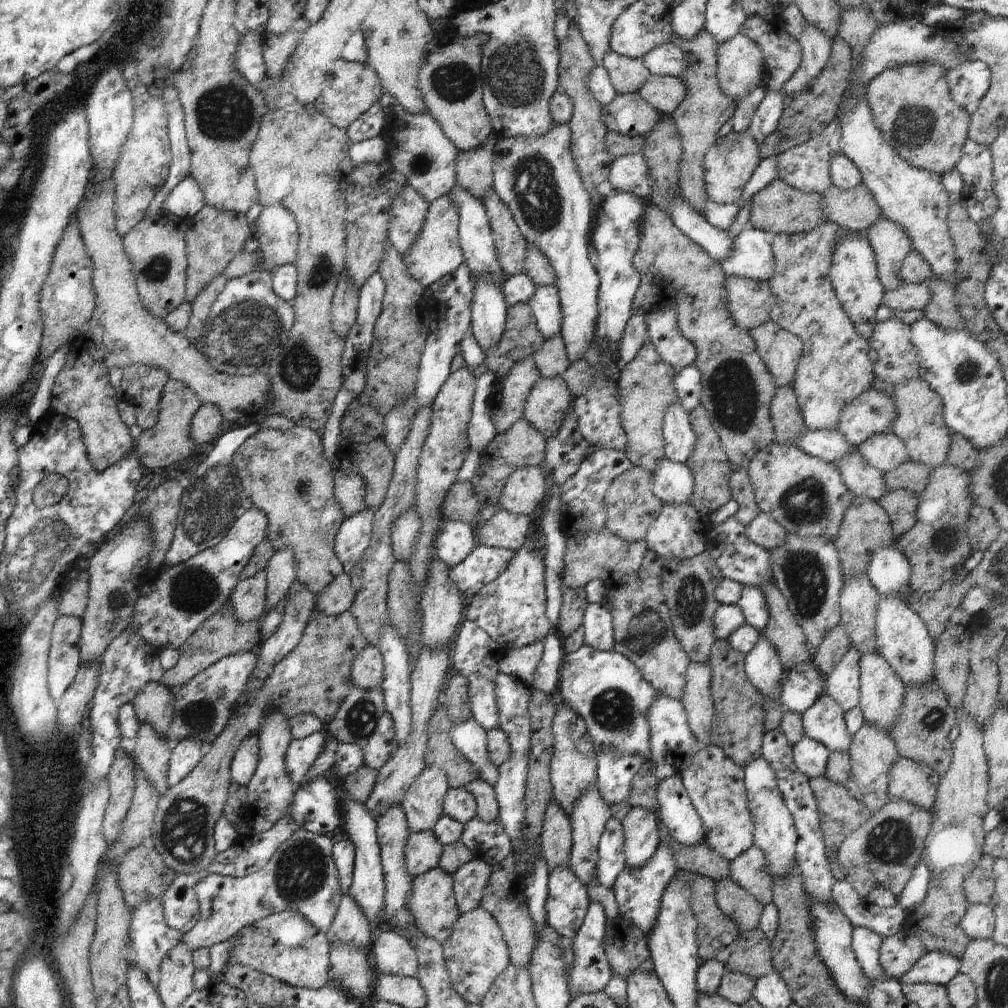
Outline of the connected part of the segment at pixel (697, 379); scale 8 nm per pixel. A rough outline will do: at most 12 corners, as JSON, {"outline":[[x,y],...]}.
{"outline":[[693,364],[676,371],[679,403],[690,414],[701,405],[701,374]]}

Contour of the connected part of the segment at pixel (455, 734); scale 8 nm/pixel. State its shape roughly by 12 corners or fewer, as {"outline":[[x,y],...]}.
{"outline":[[472,718],[453,725],[451,741],[494,786],[499,772],[489,759],[487,732]]}

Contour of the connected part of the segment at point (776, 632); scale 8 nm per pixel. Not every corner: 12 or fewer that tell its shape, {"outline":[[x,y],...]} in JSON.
{"outline":[[775,583],[762,592],[762,632],[789,673],[811,660],[804,631]]}

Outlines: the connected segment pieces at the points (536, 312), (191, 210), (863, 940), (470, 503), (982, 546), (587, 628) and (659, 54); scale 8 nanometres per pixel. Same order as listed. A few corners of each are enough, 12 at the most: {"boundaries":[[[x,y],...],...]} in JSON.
{"boundaries":[[[556,286],[537,287],[528,304],[545,340],[561,334]],[[189,174],[165,198],[162,212],[190,220],[204,205]],[[853,927],[852,950],[868,979],[888,977],[879,961],[883,938]],[[455,482],[441,506],[444,520],[472,524],[479,502],[470,482]],[[971,508],[973,551],[988,550],[1001,529],[991,510]],[[602,603],[586,607],[581,625],[586,645],[613,651],[612,615]],[[674,43],[642,58],[652,75],[681,77],[691,56]]]}

